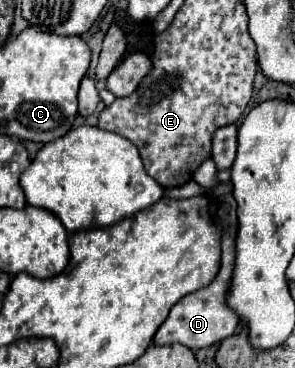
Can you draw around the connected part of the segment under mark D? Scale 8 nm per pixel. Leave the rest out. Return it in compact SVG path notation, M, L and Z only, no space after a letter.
M232 195L221 197L222 209L220 217L224 221L224 235L222 235L222 267L218 271L218 277L214 281L178 301L172 309L166 321L158 327L154 335L154 345L172 345L172 343L182 343L190 347L192 351L198 351L202 347L210 347L214 343L220 343L222 339L234 335L240 325L238 313L226 303L226 295L230 291L230 281L232 281L232 269L234 269L234 237L236 237L237 225L237 203Z

